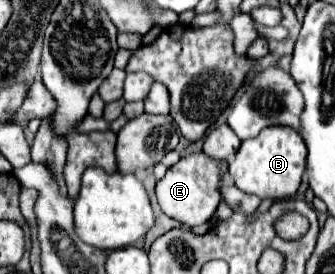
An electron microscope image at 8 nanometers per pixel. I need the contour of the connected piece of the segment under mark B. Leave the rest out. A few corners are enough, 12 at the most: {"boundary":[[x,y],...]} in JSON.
{"boundary":[[289,126],[263,128],[229,162],[235,186],[295,196],[307,148]]}

